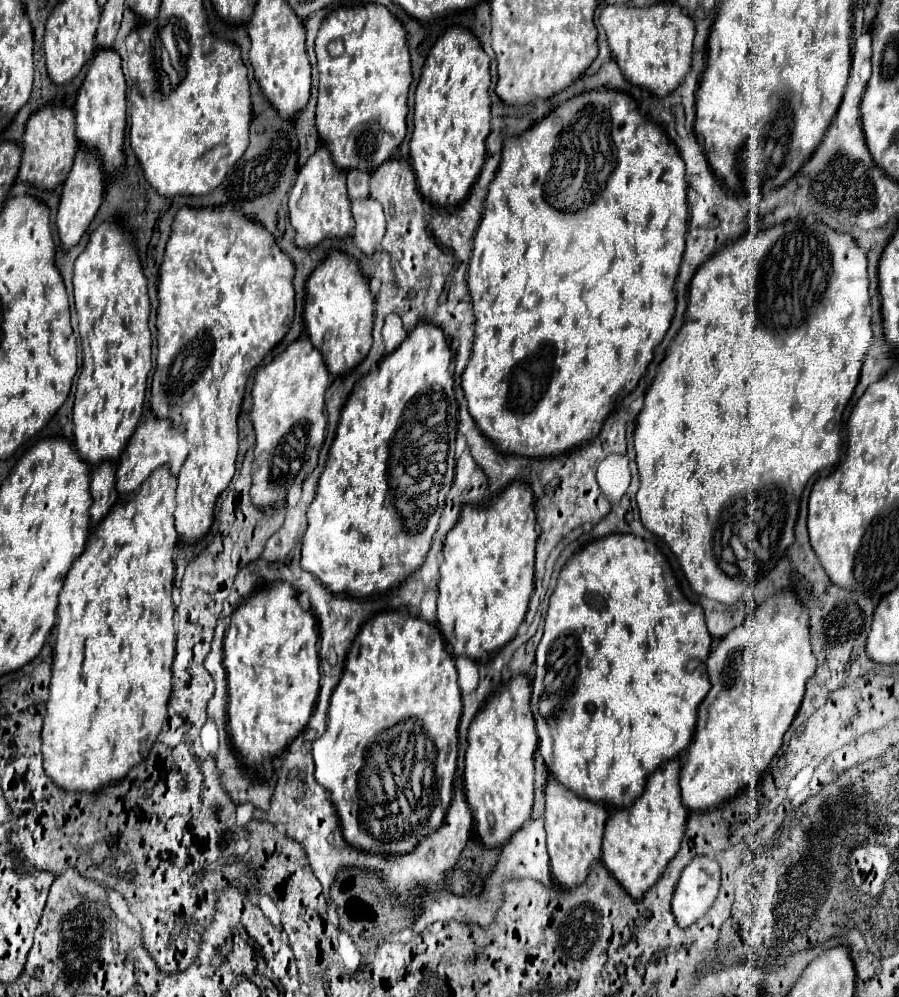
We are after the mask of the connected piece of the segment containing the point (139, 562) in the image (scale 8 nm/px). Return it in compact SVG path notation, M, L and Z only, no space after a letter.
M168 466L156 468L152 476L134 492L130 500L120 500L114 504L110 514L92 528L90 540L82 556L72 564L64 588L60 592L58 604L58 620L56 620L56 640L54 640L54 664L52 664L52 680L50 680L50 698L46 702L46 718L42 728L42 754L44 754L44 770L56 786L72 792L94 792L108 782L122 780L132 766L142 762L142 742L146 740L146 750L152 748L164 720L166 720L166 706L172 692L172 660L174 660L174 646L176 646L176 632L174 632L174 604L170 600L170 592L174 586L174 546L178 546L178 532L174 528L174 494L176 494L176 478L172 476Z

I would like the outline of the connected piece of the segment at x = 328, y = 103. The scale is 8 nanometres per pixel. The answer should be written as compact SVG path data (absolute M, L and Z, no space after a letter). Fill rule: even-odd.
M364 4L352 8L338 8L330 12L320 26L316 38L316 56L320 72L320 92L316 106L316 128L324 144L328 144L332 158L338 168L344 170L376 170L384 160L392 158L396 148L406 136L406 114L408 114L408 88L412 82L410 74L410 52L406 30L400 20L380 4ZM334 40L342 40L344 52L332 56L328 46Z

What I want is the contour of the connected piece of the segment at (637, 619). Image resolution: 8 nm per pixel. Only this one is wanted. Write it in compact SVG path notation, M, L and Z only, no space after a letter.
M610 534L574 552L572 558L564 564L556 582L556 590L550 596L548 616L544 622L544 636L536 650L536 672L532 678L532 712L536 720L536 732L540 738L538 750L544 758L548 772L558 782L562 782L562 786L566 786L580 798L596 798L616 808L624 808L624 804L632 804L632 800L636 800L636 796L644 792L644 784L648 782L656 766L676 758L692 742L698 704L704 700L710 688L710 678L706 670L706 658L710 654L710 646L712 646L712 638L704 624L704 610L698 604L692 604L684 598L666 558L652 542L644 542L634 534Z

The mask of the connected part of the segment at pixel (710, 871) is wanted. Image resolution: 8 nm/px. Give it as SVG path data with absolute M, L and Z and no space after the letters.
M710 856L686 864L672 896L672 914L680 926L690 926L712 906L720 888L720 866Z

